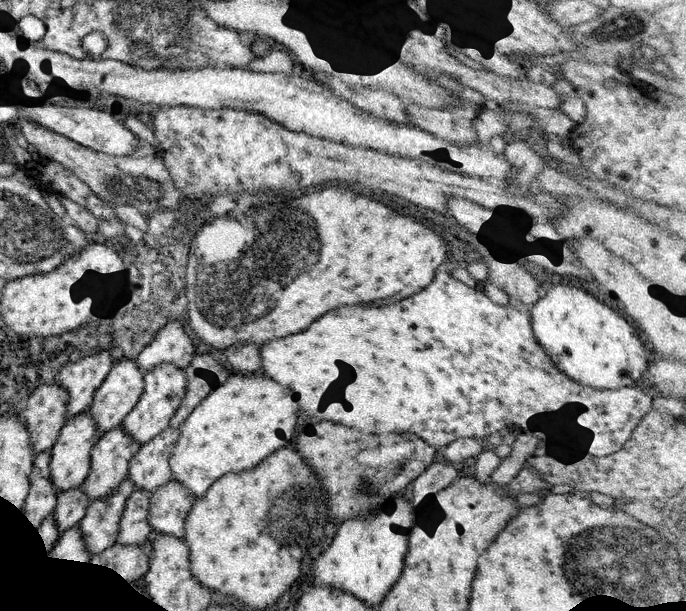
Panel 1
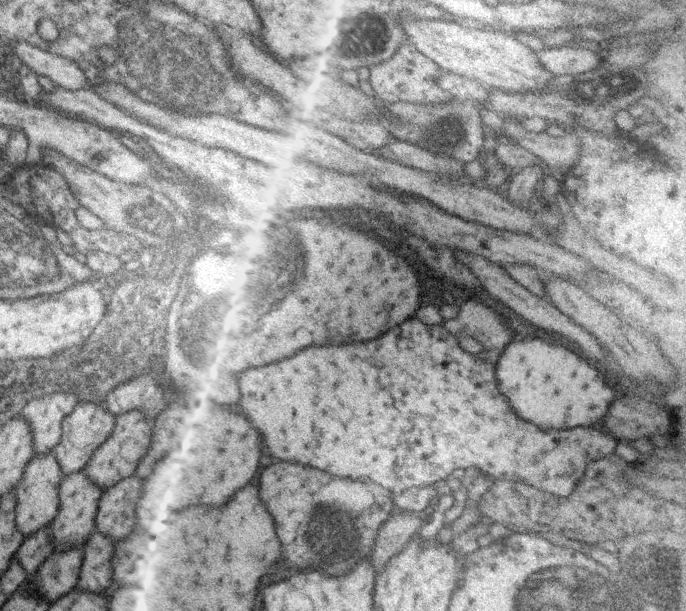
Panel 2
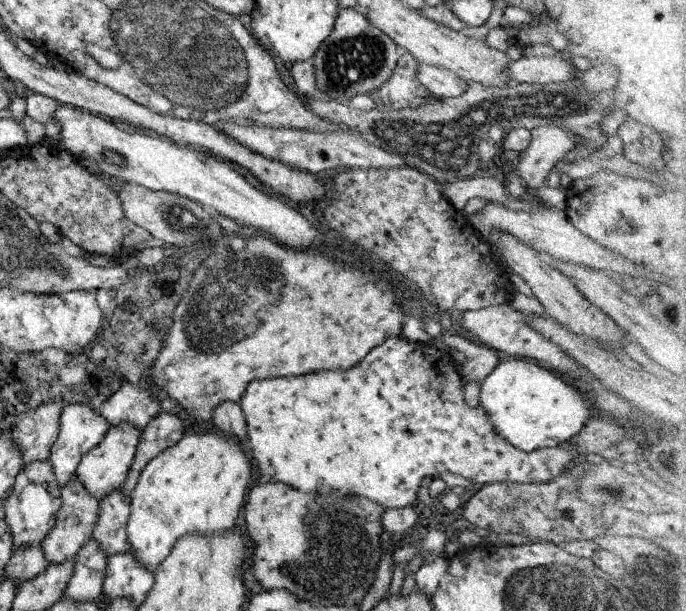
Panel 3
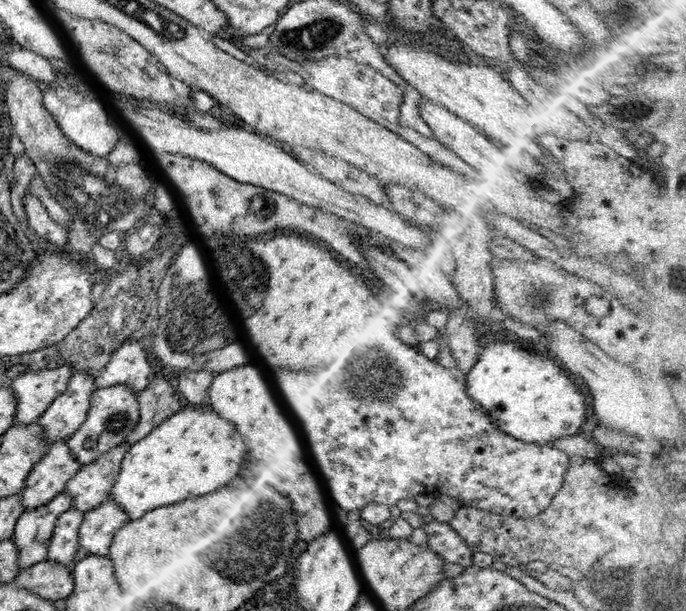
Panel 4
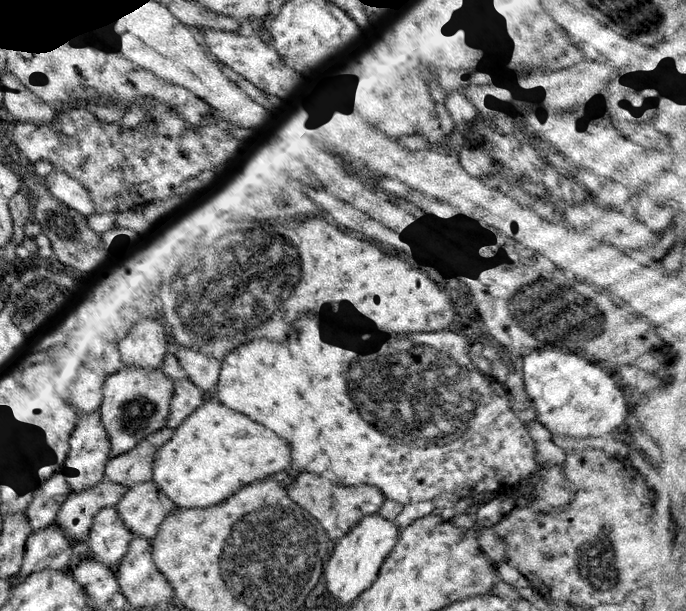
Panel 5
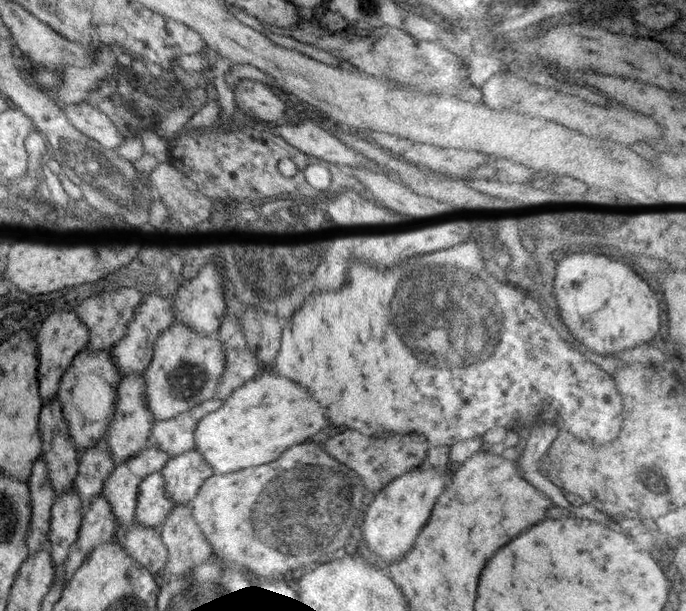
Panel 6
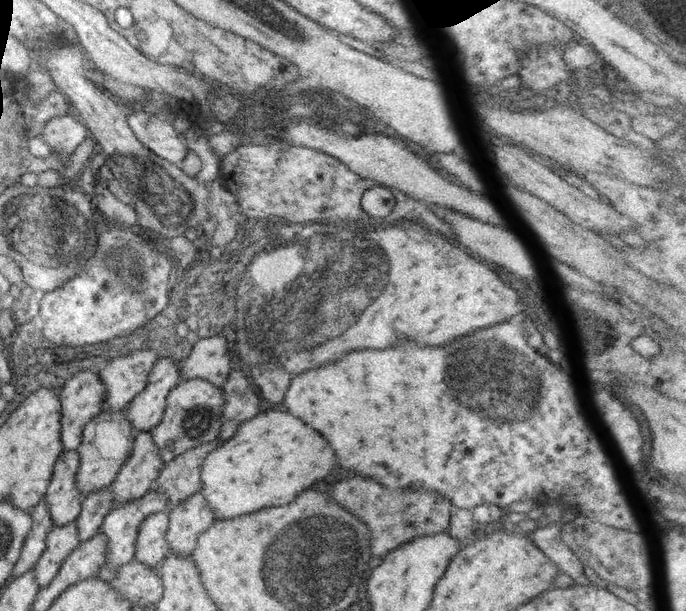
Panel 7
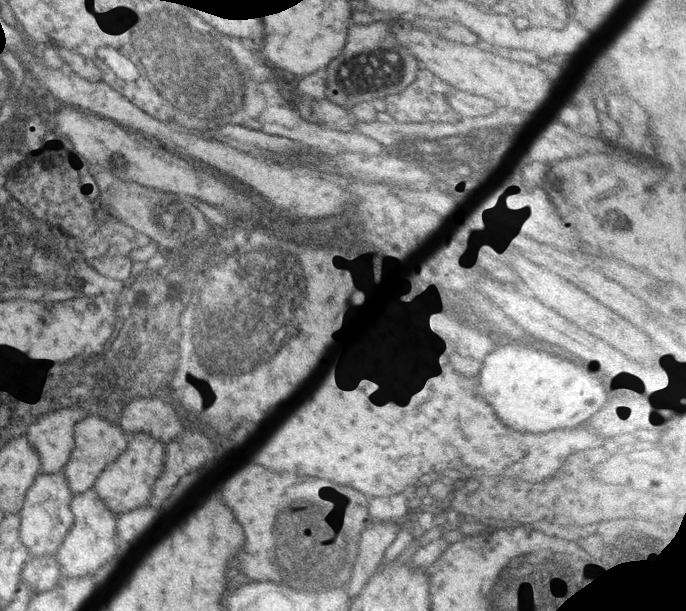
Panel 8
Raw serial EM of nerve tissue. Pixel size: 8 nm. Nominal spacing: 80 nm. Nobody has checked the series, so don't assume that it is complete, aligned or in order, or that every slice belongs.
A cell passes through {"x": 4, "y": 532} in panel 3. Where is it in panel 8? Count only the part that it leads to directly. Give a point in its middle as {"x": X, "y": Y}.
{"x": 11, "y": 557}

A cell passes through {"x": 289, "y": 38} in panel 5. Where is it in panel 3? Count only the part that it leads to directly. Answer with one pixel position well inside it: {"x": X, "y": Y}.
{"x": 295, "y": 8}

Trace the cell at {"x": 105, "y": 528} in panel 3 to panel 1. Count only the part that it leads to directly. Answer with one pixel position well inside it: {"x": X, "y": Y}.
{"x": 149, "y": 468}

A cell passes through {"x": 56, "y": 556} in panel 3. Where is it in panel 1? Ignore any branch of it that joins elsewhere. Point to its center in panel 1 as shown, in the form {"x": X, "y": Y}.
{"x": 109, "y": 456}

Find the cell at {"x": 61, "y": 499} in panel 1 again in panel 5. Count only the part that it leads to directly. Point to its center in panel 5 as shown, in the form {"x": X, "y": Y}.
{"x": 42, "y": 511}

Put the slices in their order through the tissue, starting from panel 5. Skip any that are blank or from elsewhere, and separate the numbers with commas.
5, 6, 7, 4, 1, 2, 8, 3

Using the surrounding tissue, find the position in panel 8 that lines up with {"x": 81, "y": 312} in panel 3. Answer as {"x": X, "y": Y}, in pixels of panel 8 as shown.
{"x": 90, "y": 325}

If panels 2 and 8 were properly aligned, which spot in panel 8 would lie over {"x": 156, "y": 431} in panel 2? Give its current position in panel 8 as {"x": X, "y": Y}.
{"x": 176, "y": 448}

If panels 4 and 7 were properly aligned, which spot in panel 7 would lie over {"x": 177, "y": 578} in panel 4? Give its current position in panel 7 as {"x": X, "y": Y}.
{"x": 242, "y": 608}

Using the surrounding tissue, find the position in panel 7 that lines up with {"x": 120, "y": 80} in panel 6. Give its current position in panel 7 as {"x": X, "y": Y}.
{"x": 188, "y": 99}

